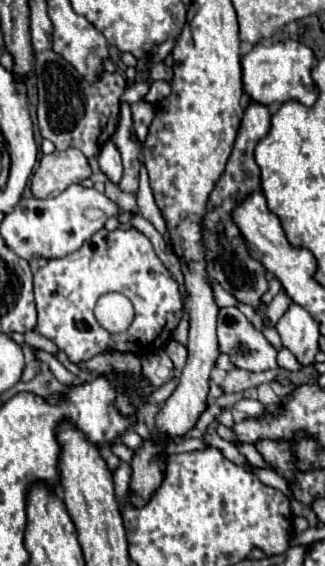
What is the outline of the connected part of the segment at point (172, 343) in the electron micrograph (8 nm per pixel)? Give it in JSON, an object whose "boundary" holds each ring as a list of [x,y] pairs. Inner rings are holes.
{"boundary":[[[170,339],[166,345],[164,345],[164,351],[168,353],[168,357],[174,361],[174,367],[176,367],[176,373],[180,373],[182,371],[182,367],[184,367],[184,363],[186,363],[186,347],[184,345],[180,345],[178,341],[174,339]]]}

